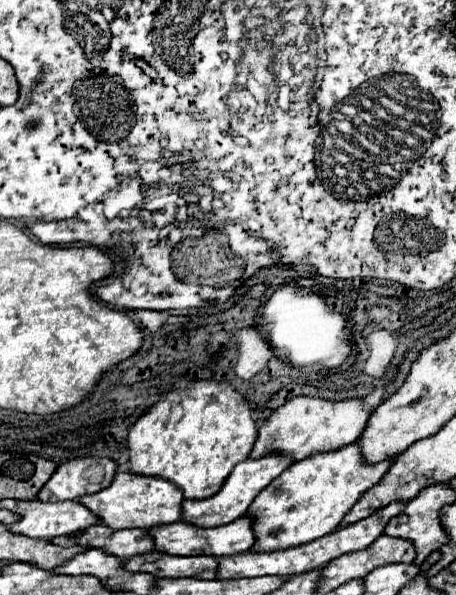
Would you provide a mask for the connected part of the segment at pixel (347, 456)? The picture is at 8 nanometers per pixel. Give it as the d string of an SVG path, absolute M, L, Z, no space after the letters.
M358 441L350 443L348 447L330 453L314 453L302 461L292 463L266 489L262 489L262 493L252 501L248 509L248 513L254 517L256 535L252 551L288 549L332 533L342 525L354 503L368 489L372 489L382 479L382 475L388 473L392 463L394 459L366 463Z

